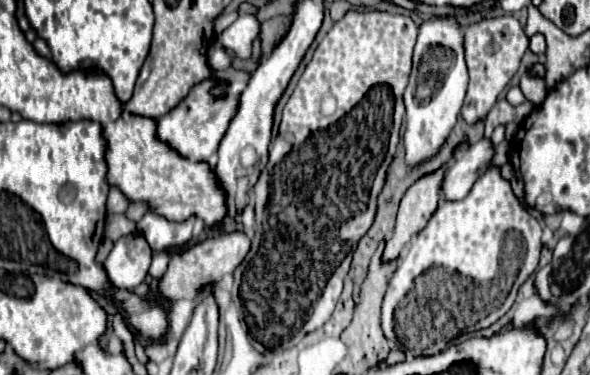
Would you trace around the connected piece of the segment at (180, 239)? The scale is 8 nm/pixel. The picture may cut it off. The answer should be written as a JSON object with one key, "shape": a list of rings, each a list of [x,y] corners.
{"shape":[[[148,211],[138,223],[138,231],[142,229],[142,235],[146,237],[152,251],[170,251],[184,247],[192,239],[192,225],[194,219],[188,219],[184,223],[172,223]]]}

